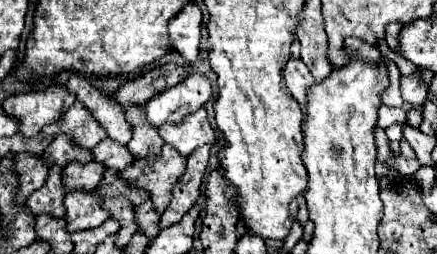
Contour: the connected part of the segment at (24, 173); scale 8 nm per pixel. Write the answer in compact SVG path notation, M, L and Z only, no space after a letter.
M18 155L16 157L16 171L20 175L20 195L16 197L18 203L24 203L28 195L36 189L40 189L48 179L48 169L52 163L48 163L42 155Z

